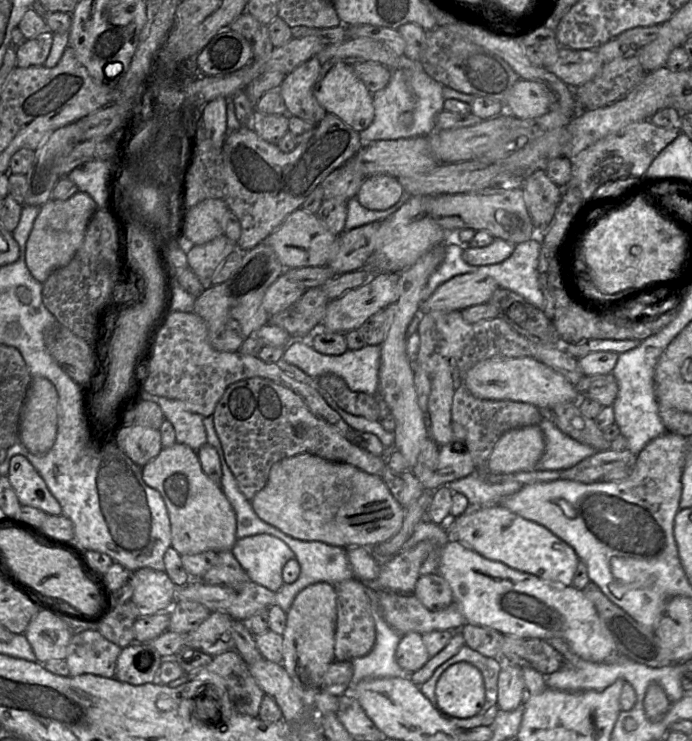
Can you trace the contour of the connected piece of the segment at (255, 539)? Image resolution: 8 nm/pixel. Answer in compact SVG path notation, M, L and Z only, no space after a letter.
M268 534L237 539L232 553L251 581L272 592L277 592L284 584L284 565L295 559L295 554L283 541Z

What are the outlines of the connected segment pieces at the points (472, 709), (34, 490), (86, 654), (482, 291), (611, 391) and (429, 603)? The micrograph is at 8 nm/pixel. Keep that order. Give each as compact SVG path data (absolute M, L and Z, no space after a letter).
M457 662L439 677L435 696L441 710L457 718L477 715L485 701L481 672L468 662Z
M14 455L11 458L8 478L21 505L38 508L51 515L62 514L60 503L26 457Z
M98 630L73 634L65 658L69 675L94 674L113 678L121 650L121 647L107 640Z
M486 274L457 275L442 283L429 299L422 302L419 313L462 311L487 303L498 288L497 281Z
M612 373L585 375L575 388L579 398L590 398L598 401L603 407L613 405L618 394L618 383Z
M438 573L419 576L413 595L430 611L442 610L453 603L452 590Z

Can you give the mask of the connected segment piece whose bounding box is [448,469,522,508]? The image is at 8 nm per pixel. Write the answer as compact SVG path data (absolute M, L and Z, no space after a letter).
M476 471L464 478L455 480L449 484L452 492L459 492L465 495L470 503L470 507L482 507L495 505L509 495L520 490L522 485L518 482L490 483L482 477L486 471Z

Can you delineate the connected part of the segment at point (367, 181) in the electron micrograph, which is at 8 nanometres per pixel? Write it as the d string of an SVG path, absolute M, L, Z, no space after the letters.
M377 174L364 179L355 197L363 207L380 211L396 204L403 191L396 177Z

